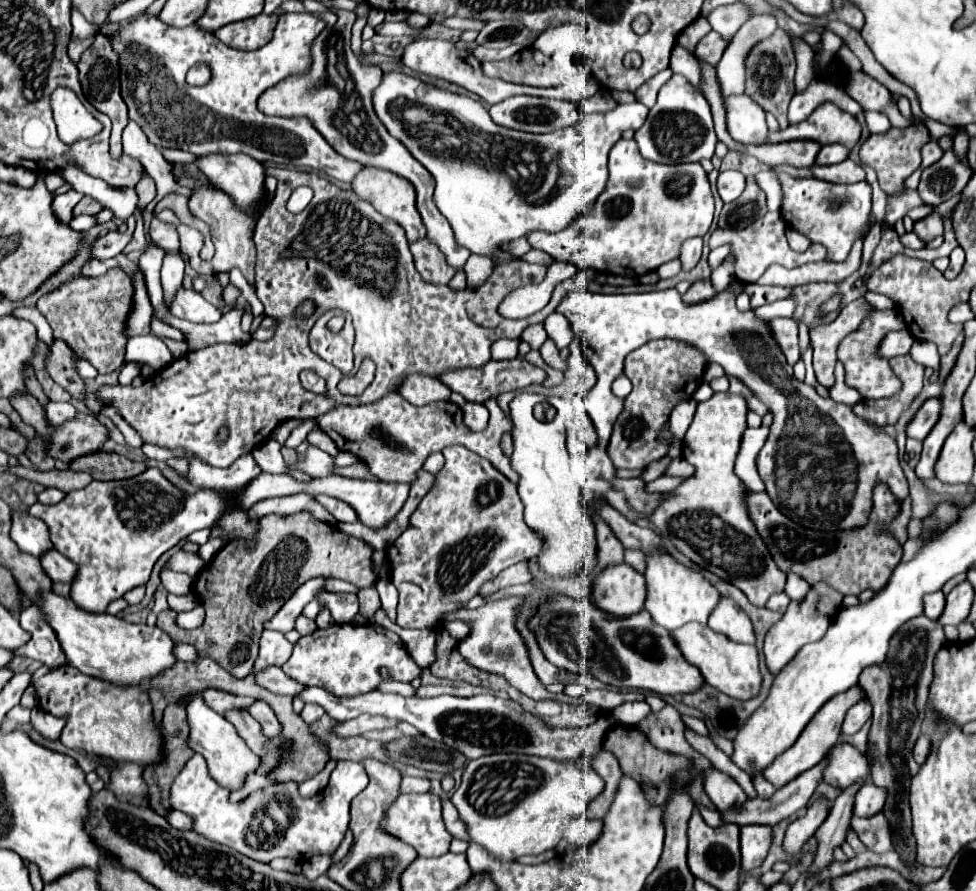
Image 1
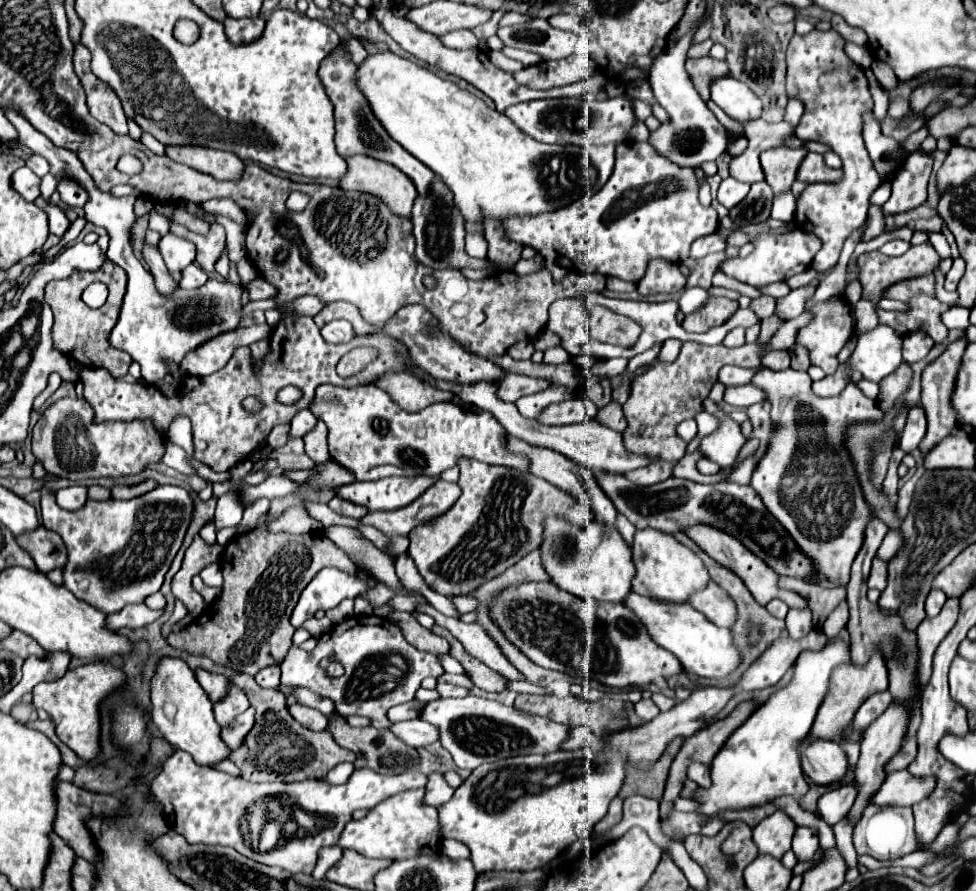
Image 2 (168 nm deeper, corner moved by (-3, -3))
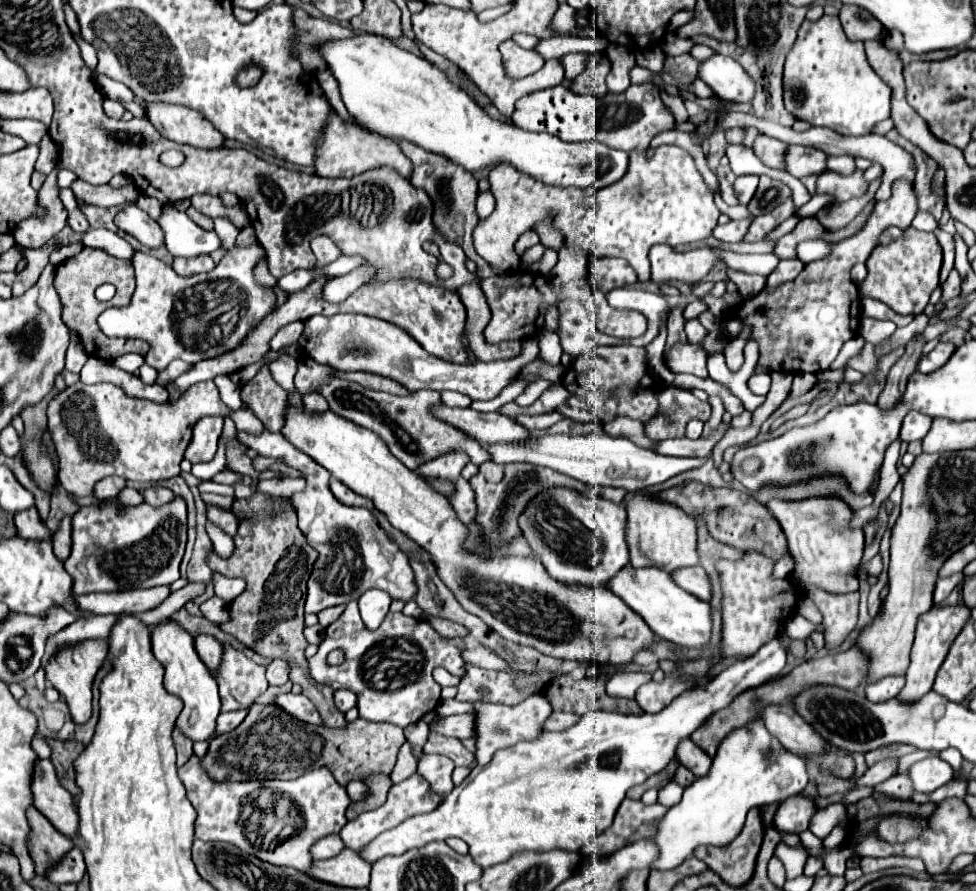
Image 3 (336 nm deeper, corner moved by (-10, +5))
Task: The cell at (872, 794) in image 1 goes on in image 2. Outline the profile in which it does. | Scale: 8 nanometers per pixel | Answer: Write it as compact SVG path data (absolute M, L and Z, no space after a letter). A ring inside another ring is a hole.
M907 770L887 774L887 780L873 794L871 804L875 806L911 806L935 788L935 778L915 778Z

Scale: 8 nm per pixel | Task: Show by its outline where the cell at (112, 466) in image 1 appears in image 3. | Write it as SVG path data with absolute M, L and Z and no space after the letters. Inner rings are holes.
M148 488L148 490L142 490L142 494L150 506L162 506L174 500L174 494L168 488Z

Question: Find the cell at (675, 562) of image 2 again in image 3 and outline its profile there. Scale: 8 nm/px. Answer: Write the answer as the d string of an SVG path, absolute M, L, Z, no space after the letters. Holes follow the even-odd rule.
M648 490L634 492L630 502L626 504L626 544L630 548L632 566L660 566L664 572L672 572L680 566L696 566L696 522L686 516L674 504L666 504L664 500L654 500L654 494Z

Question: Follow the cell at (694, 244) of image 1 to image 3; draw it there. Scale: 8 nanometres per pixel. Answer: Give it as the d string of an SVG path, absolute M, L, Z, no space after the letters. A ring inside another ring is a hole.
M742 218L742 220L730 220L728 224L724 226L716 226L714 228L714 236L722 242L740 242L746 232L748 232L748 226L752 224L752 218Z

